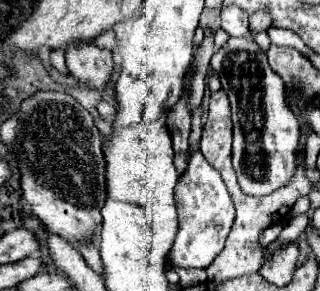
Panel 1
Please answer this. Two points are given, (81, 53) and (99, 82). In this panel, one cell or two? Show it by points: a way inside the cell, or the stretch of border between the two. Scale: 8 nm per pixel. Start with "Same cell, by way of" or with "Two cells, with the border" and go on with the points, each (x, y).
Same cell, by way of (90, 64)

